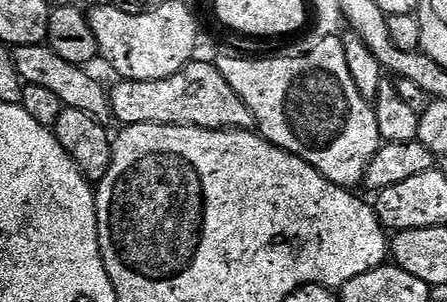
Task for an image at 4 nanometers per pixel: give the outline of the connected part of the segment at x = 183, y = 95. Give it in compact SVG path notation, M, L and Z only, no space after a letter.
M212 62L188 63L179 73L159 81L131 81L121 79L109 91L109 104L113 110L113 119L118 124L131 125L183 125L212 131L248 131L254 126L251 109L223 81L219 69Z

